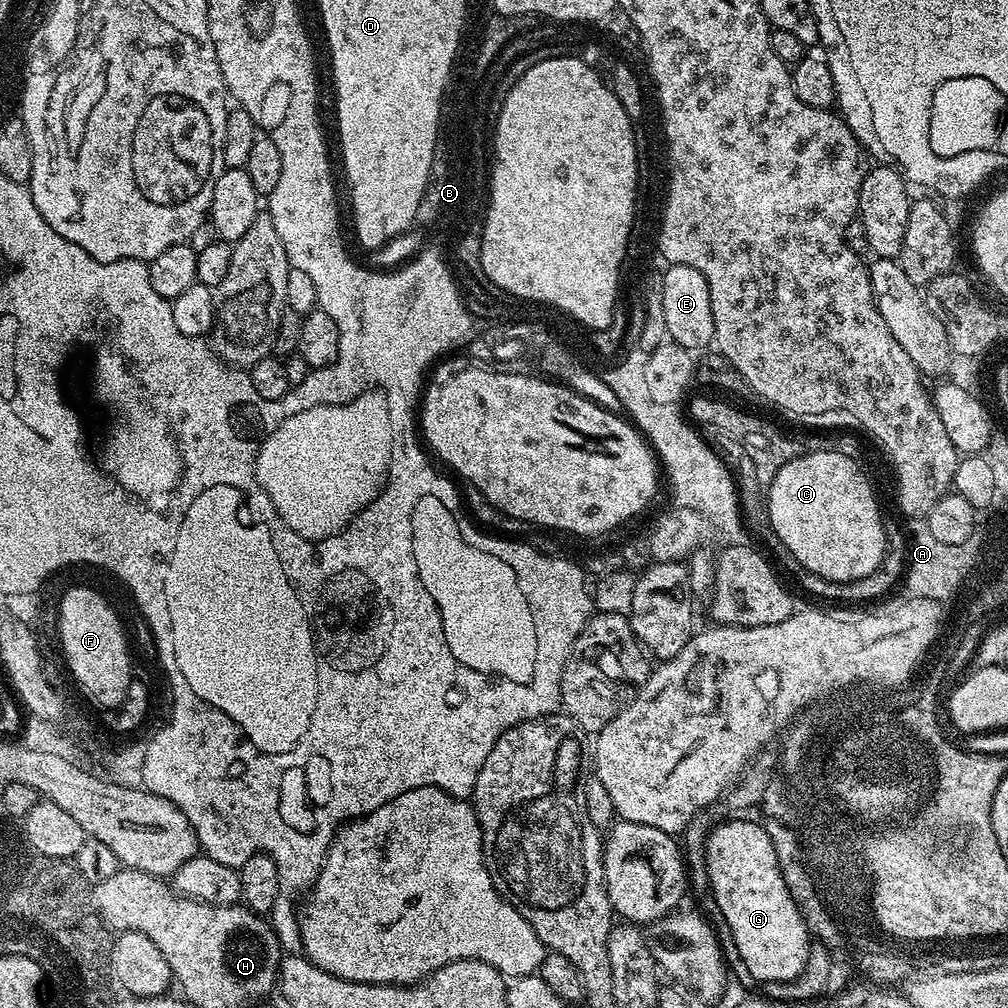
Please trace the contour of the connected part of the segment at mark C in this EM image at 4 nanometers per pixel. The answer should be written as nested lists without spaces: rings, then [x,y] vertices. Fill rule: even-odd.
[[[809,451],[778,470],[768,494],[767,514],[774,522],[776,540],[784,552],[815,576],[832,580],[836,584],[845,584],[866,578],[866,574],[874,574],[882,562],[886,547],[882,508],[876,505],[876,496],[871,486],[864,481],[855,462],[853,457],[844,453]]]

